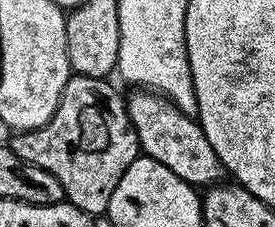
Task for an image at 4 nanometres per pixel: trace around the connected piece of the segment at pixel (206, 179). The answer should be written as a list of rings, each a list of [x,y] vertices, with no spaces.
[[[134,89],[131,92],[126,99],[126,108],[138,134],[141,154],[147,159],[160,161],[160,165],[168,165],[176,177],[195,188],[205,189],[217,184],[223,178],[224,168],[220,157],[216,157],[216,149],[208,145],[208,137],[204,137],[204,129],[197,118],[186,115],[172,100],[149,89]]]

